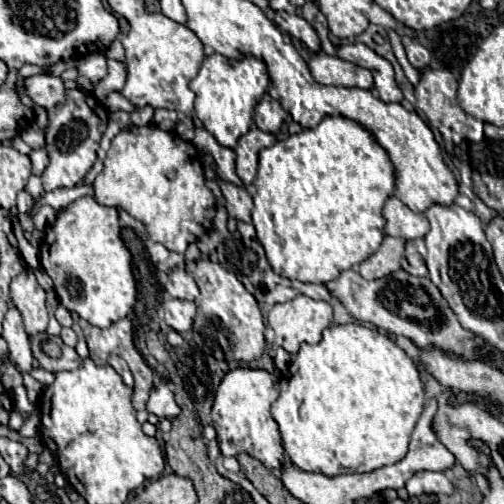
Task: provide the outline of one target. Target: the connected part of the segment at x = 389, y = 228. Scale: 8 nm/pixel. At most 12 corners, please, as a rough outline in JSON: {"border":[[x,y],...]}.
{"border":[[397,197],[383,207],[385,233],[419,239],[429,231],[425,215]]}

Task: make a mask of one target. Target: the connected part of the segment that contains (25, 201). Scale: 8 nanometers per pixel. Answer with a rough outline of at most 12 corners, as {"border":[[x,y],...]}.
{"border":[[27,191],[17,195],[19,213],[29,213],[35,199]]}

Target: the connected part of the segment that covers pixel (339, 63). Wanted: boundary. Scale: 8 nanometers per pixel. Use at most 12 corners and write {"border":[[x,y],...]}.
{"border":[[325,53],[309,59],[317,83],[373,87],[369,69]]}

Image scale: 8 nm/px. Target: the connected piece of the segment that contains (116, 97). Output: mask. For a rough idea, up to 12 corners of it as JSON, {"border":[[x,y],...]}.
{"border":[[111,93],[104,102],[109,113],[135,111],[135,107],[121,95]]}

